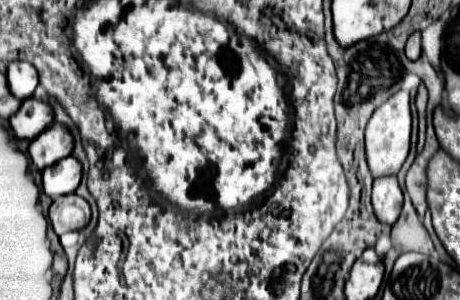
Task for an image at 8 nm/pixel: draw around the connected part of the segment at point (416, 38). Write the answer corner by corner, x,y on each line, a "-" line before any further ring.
414,32
408,38
408,42
406,42
406,56
410,60
418,60
420,58
420,34
418,32

